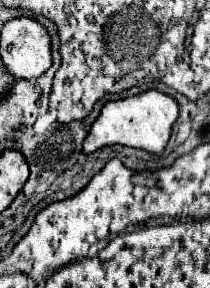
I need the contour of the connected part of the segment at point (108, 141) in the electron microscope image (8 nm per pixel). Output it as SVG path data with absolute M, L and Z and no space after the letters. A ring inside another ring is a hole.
M147 90L137 96L107 102L101 108L101 114L93 122L89 134L83 142L83 152L91 154L103 146L121 144L121 146L141 148L151 154L161 154L171 138L171 128L177 118L179 118L179 104L171 96L167 96L159 90Z

